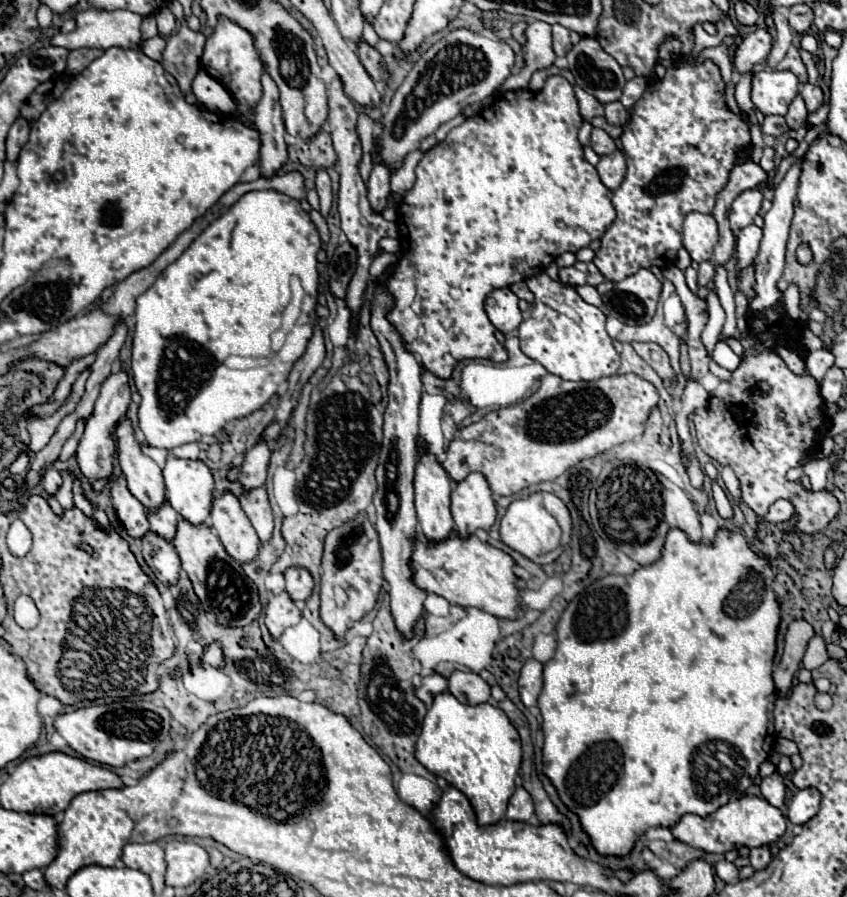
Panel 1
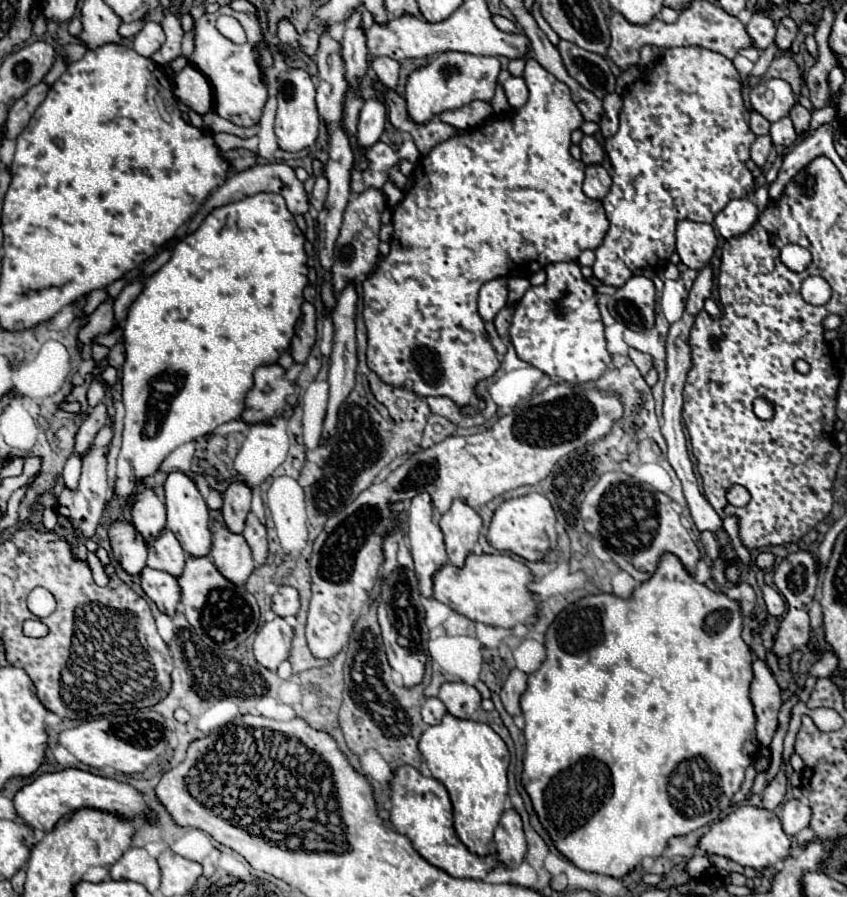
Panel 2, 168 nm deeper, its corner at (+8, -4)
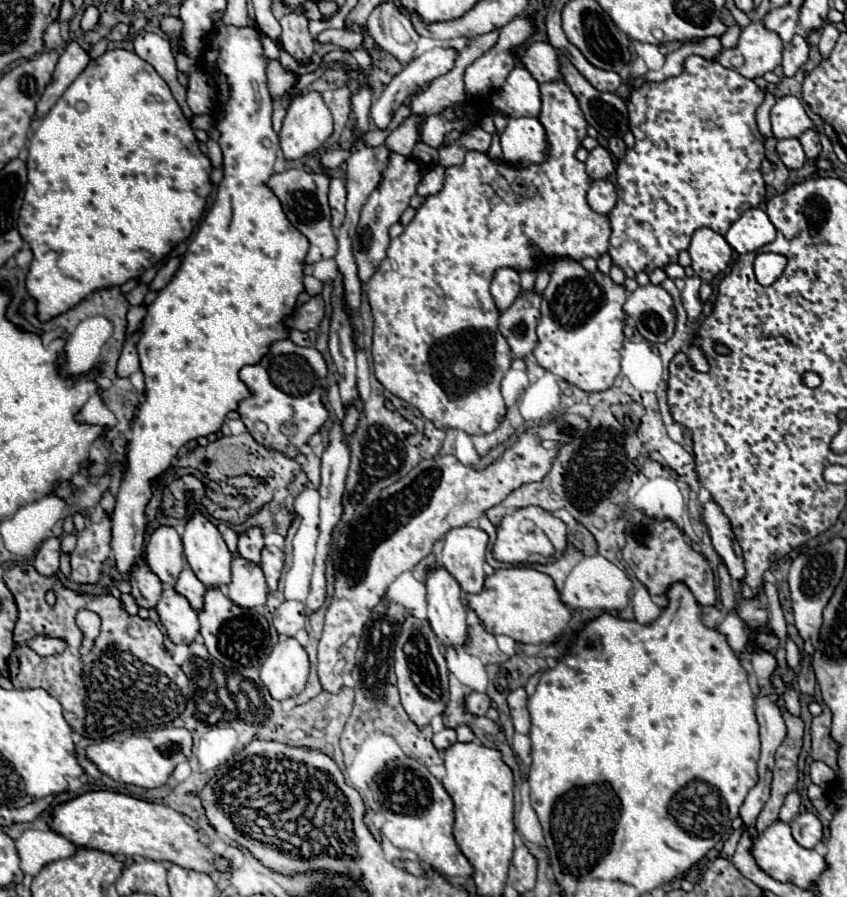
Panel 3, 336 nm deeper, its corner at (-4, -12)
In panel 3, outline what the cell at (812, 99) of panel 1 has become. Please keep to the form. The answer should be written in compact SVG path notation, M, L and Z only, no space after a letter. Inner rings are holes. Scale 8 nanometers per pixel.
M808 129L808 131L804 131L804 133L802 133L798 139L800 139L802 147L804 147L806 157L816 159L816 157L820 155L820 137L818 137L816 129Z

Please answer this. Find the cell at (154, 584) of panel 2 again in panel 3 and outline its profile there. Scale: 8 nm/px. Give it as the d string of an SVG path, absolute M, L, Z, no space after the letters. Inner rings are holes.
M164 587L156 611L160 615L162 625L168 631L168 637L174 643L188 643L196 639L200 629L196 611L178 591L174 591L172 587Z

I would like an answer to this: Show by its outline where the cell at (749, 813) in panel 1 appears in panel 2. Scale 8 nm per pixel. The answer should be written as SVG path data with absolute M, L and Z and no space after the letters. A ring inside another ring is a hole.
M750 805L736 807L724 819L712 823L712 827L708 827L704 831L704 835L700 837L698 847L710 855L712 853L722 855L744 867L754 867L760 871L774 867L776 861L782 861L790 855L790 839L782 831L778 815L774 811L758 809L758 807L750 807Z

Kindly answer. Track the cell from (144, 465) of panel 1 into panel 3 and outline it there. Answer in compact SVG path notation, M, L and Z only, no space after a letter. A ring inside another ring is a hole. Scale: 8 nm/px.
M162 525L152 531L146 545L146 561L162 583L174 585L178 573L184 569L182 541L174 527Z

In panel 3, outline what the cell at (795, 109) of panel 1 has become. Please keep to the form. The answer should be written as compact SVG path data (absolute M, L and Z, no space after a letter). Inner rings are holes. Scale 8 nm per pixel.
M794 137L792 139L780 139L776 145L776 151L788 169L800 169L806 161L806 155L804 155L800 141Z

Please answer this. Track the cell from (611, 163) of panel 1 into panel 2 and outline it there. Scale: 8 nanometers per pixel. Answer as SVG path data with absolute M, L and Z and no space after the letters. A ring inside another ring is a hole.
M588 165L586 167L584 187L582 187L582 191L586 193L586 197L600 201L610 191L610 185L612 185L612 179L610 179L608 171L602 165Z

